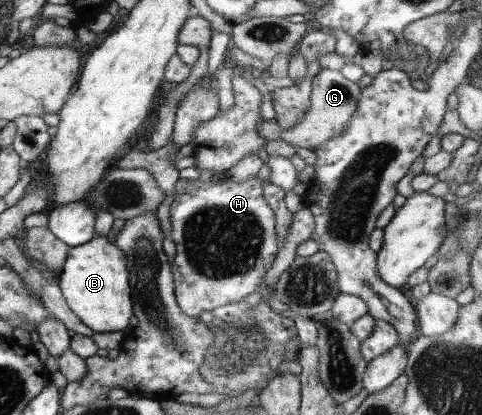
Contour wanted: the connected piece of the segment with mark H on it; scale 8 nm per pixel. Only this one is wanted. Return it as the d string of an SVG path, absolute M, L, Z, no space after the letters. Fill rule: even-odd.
M263 176L241 183L226 178L216 185L207 181L199 186L200 179L186 181L186 191L177 195L170 207L171 232L168 237L176 246L176 257L170 263L176 302L185 314L197 318L203 311L215 311L219 306L241 302L250 293L258 291L261 278L276 259L281 242L275 229L275 211L265 199Z

